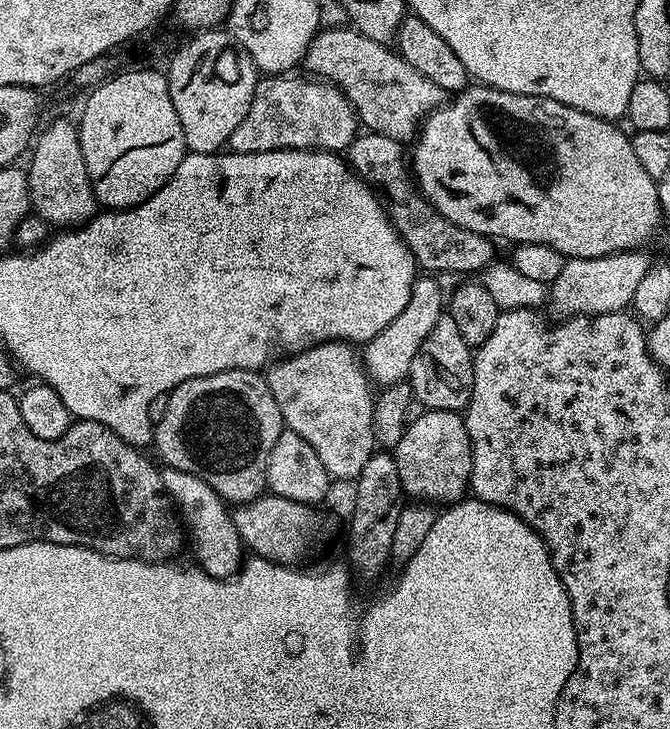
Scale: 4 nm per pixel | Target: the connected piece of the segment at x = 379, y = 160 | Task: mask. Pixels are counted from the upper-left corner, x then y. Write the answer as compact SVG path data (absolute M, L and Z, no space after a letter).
M365 131L363 134L357 135L352 141L352 145L346 149L346 159L353 172L362 180L368 181L373 192L380 198L380 203L384 205L384 212L390 218L392 225L396 227L397 234L400 239L406 242L406 246L414 254L417 265L421 269L424 268L425 273L439 274L441 272L455 272L463 274L463 272L483 273L484 269L489 267L497 259L496 248L491 239L482 234L474 234L470 230L466 230L462 226L454 226L454 222L450 222L446 218L442 218L442 214L438 214L434 210L434 206L428 199L420 193L420 189L416 187L415 179L410 171L409 161L406 159L405 145L394 138L386 138L377 132Z

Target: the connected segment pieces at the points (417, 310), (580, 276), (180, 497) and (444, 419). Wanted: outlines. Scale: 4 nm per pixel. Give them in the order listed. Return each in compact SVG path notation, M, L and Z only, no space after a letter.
M432 278L417 279L412 287L410 302L406 302L406 310L402 310L402 314L398 314L398 318L394 318L394 322L390 322L390 326L382 330L382 334L363 345L364 370L377 385L387 386L407 381L414 354L418 354L422 342L430 334L430 330L434 330L445 308L446 296L439 283Z
M647 251L615 252L602 258L565 259L562 274L550 285L550 305L557 317L597 316L625 311L635 301L642 278L654 266Z
M163 465L160 468L165 495L172 500L181 523L185 526L189 549L196 558L197 567L212 579L228 579L239 572L244 561L244 547L234 527L231 509L212 487L202 479Z
M446 410L421 411L421 416L409 423L402 442L394 450L398 478L405 493L413 501L431 502L436 506L451 506L463 499L472 478L472 443L460 412Z

